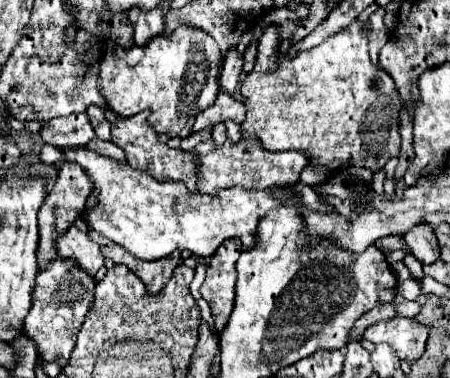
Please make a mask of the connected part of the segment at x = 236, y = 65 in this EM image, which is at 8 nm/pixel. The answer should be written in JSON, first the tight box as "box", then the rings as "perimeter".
{"box":[220,51,242,93],"perimeter":[[[232,51],[228,53],[224,67],[220,71],[220,87],[228,93],[234,93],[240,83],[240,73],[242,73],[242,57],[236,51]]]}

